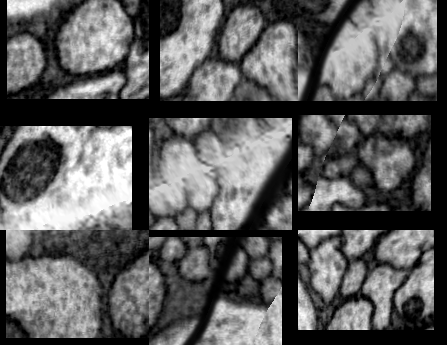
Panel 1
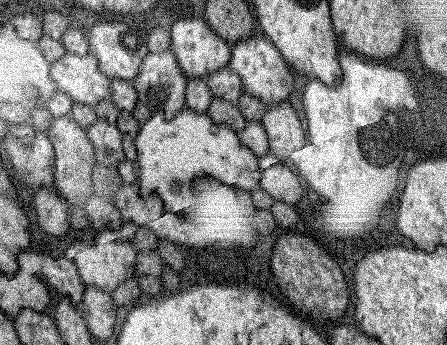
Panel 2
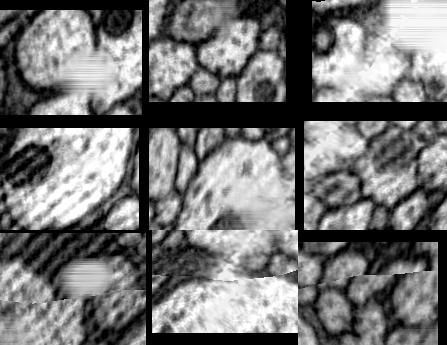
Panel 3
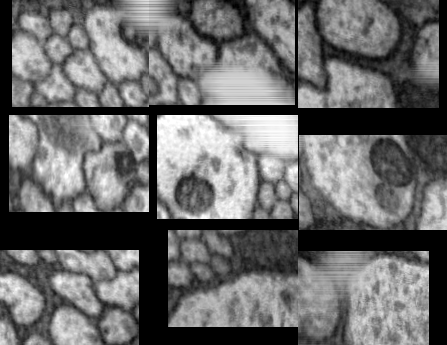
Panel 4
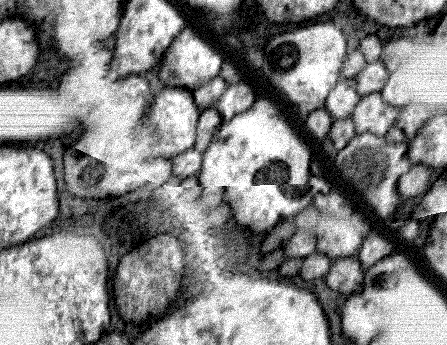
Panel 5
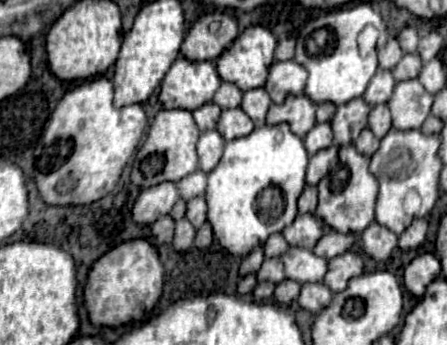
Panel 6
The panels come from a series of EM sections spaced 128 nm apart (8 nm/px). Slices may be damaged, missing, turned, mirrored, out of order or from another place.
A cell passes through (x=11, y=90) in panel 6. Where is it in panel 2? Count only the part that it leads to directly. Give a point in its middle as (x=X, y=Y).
(x=442, y=50)

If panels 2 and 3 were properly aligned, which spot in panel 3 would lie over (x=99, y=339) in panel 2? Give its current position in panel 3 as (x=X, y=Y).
(x=335, y=343)

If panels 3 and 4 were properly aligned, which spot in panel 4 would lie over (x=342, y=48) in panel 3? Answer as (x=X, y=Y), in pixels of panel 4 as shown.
(x=110, y=39)

